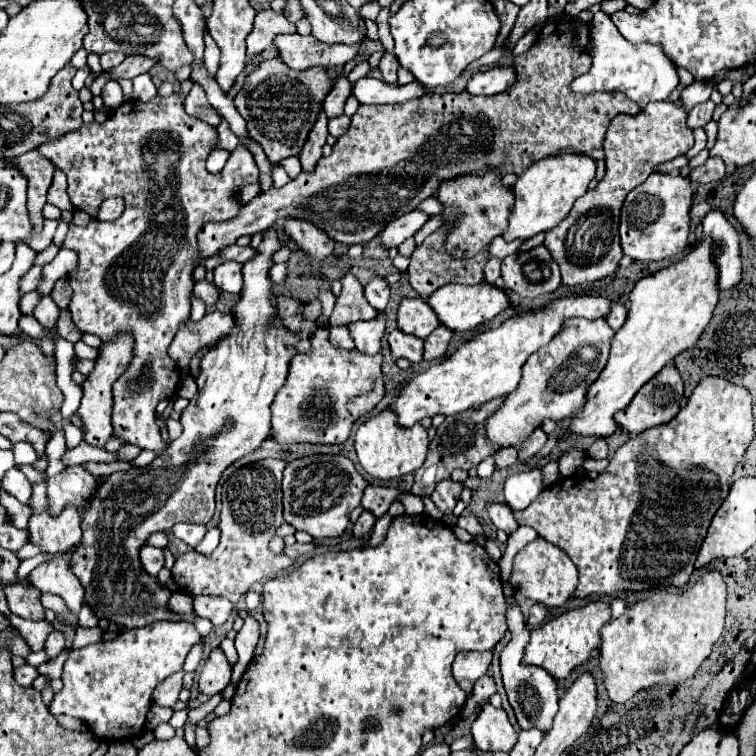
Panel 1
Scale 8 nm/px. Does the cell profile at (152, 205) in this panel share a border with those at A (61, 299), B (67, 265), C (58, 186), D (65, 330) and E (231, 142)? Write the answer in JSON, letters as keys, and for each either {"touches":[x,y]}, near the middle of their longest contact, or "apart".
{"A":{"touches":[71,292]},"B":{"touches":[76,256]},"C":{"touches":[66,190]},"D":{"touches":[74,322]},"E":{"touches":[217,137]}}

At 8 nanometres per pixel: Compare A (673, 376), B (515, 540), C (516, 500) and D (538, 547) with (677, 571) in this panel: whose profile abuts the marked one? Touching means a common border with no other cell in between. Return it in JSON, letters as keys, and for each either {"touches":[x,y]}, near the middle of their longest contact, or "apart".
{"A":{"touches":[660,424]},"B":{"touches":[532,528]},"C":{"touches":[531,502]},"D":{"touches":[568,558]}}

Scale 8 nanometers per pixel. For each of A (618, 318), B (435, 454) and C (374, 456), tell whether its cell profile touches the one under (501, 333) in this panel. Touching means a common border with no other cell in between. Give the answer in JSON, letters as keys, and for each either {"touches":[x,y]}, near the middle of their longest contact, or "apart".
{"A":{"touches":[607,310]},"B":{"touches":[475,406]},"C":{"touches":[398,424]}}

